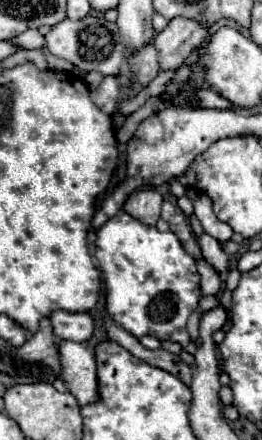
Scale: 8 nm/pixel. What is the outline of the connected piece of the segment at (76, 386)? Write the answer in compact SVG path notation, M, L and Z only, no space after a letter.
M59 341L59 363L61 379L65 387L77 397L79 405L97 401L97 375L93 351L73 341Z

